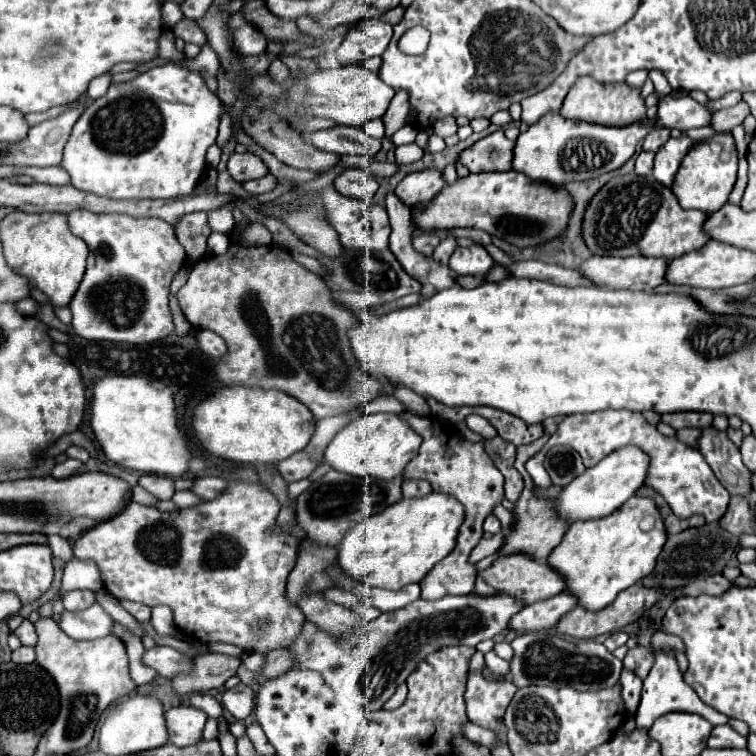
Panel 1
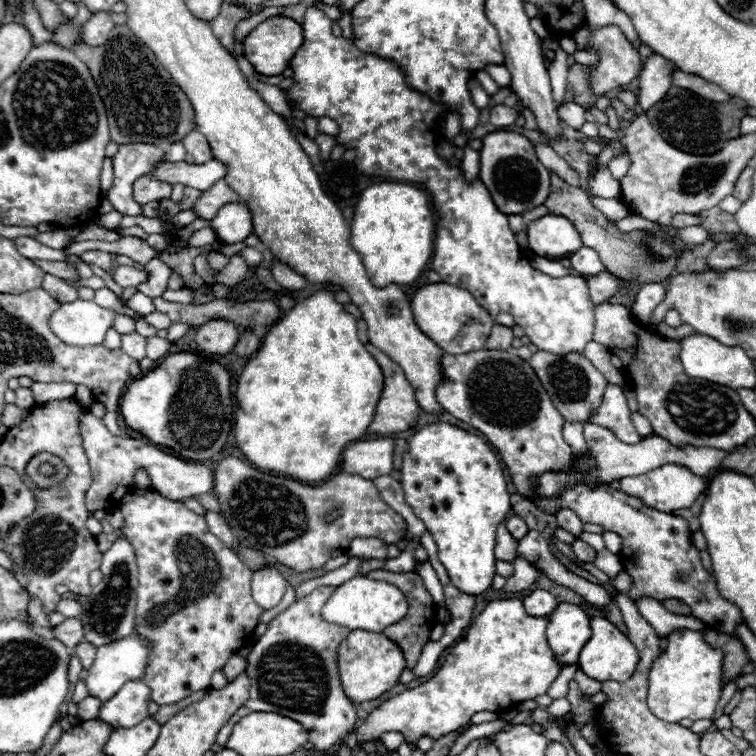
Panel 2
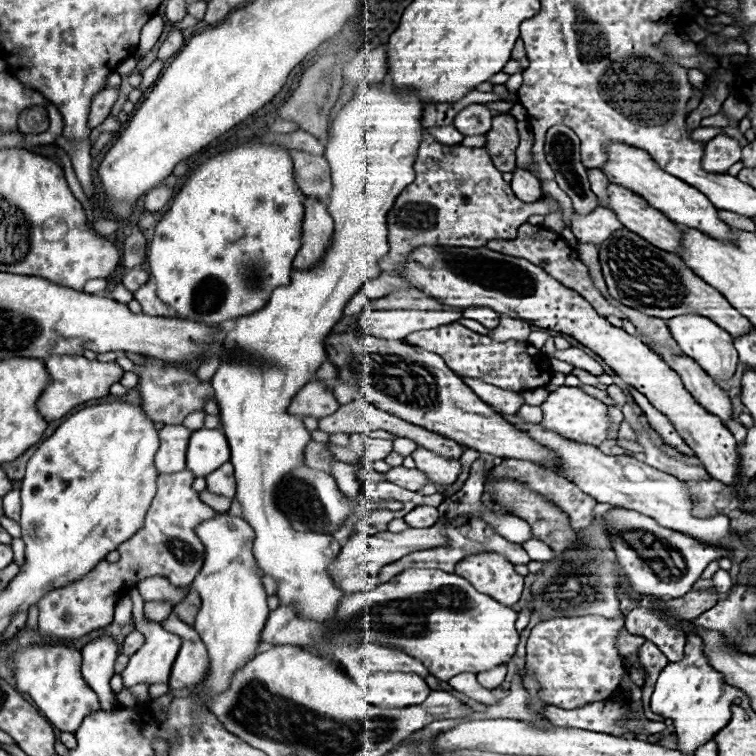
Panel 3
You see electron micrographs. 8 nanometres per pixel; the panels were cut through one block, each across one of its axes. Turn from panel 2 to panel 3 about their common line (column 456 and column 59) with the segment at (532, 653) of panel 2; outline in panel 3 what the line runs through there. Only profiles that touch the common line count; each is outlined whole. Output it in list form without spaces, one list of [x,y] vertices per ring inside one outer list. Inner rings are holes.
[[[32,642],[14,650],[8,660],[18,692],[32,696],[34,704],[42,710],[42,714],[62,732],[76,732],[88,714],[100,710],[98,696],[80,674],[82,654],[72,644]]]

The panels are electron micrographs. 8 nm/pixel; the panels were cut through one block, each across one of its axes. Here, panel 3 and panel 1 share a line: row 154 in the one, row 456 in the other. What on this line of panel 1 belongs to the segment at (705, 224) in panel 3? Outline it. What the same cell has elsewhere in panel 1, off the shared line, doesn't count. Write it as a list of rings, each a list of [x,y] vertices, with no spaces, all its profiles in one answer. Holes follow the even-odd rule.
[[[624,446],[610,456],[606,456],[602,462],[598,462],[594,468],[588,468],[584,474],[574,478],[558,496],[556,510],[562,518],[568,518],[570,522],[576,520],[590,520],[600,518],[606,514],[612,514],[618,510],[628,498],[632,498],[638,488],[644,486],[644,480],[648,476],[650,456],[642,452],[636,446]]]

